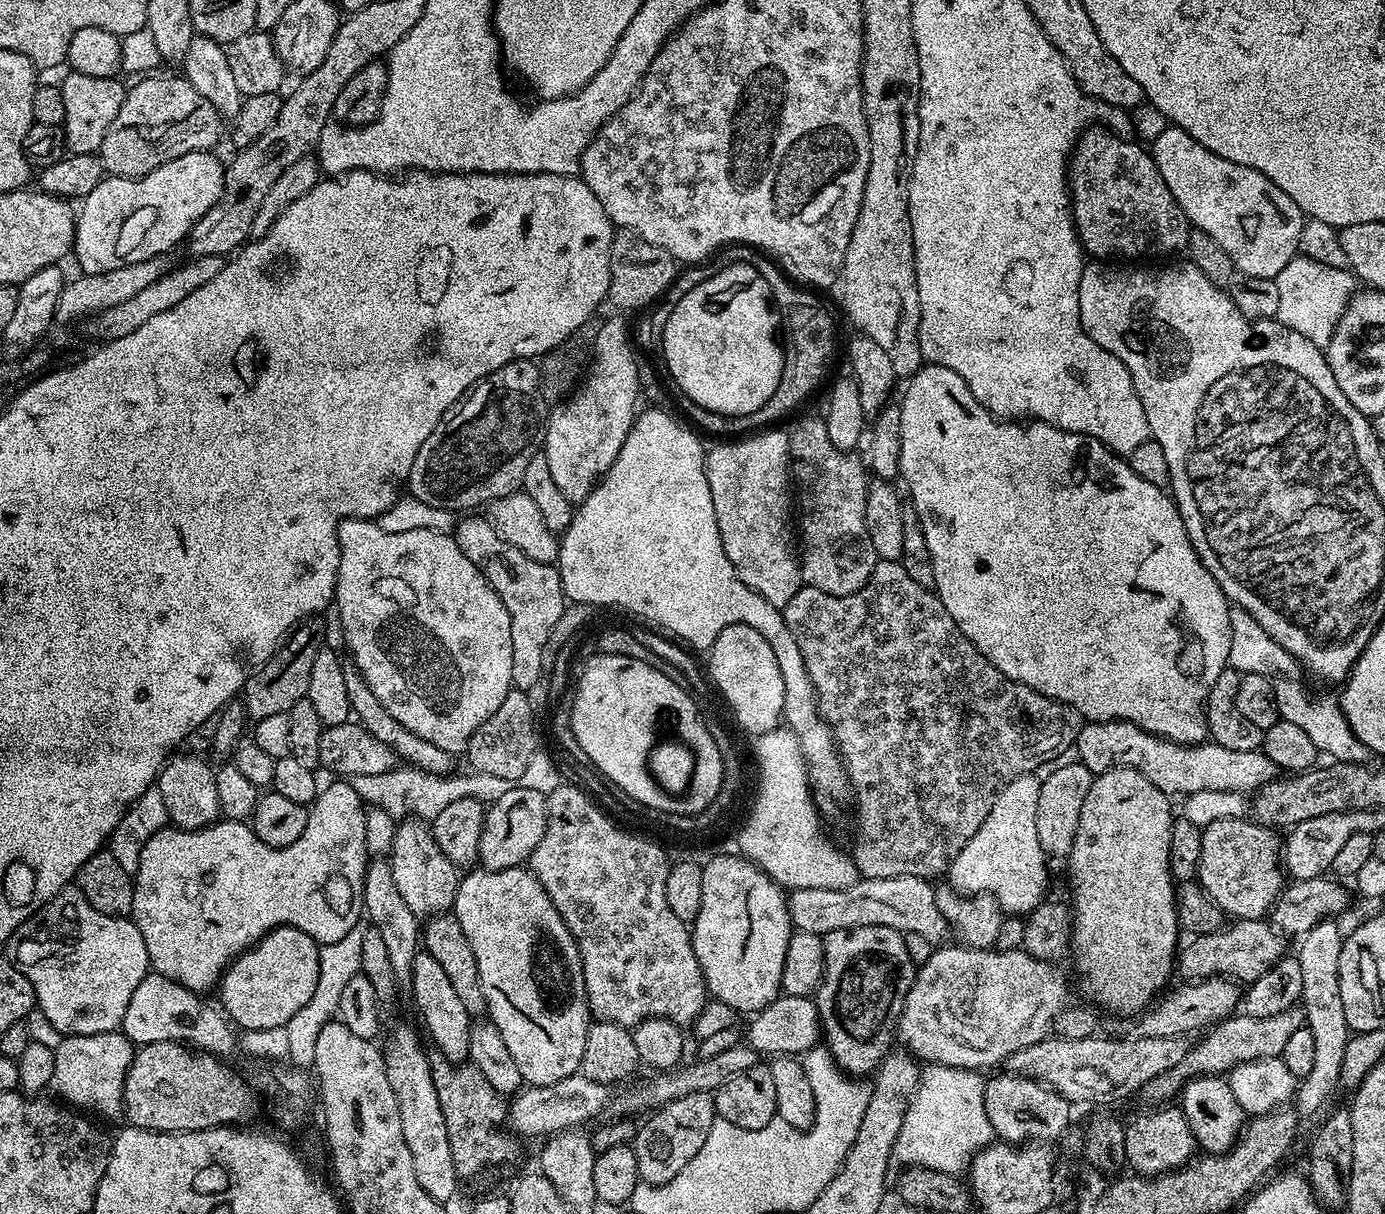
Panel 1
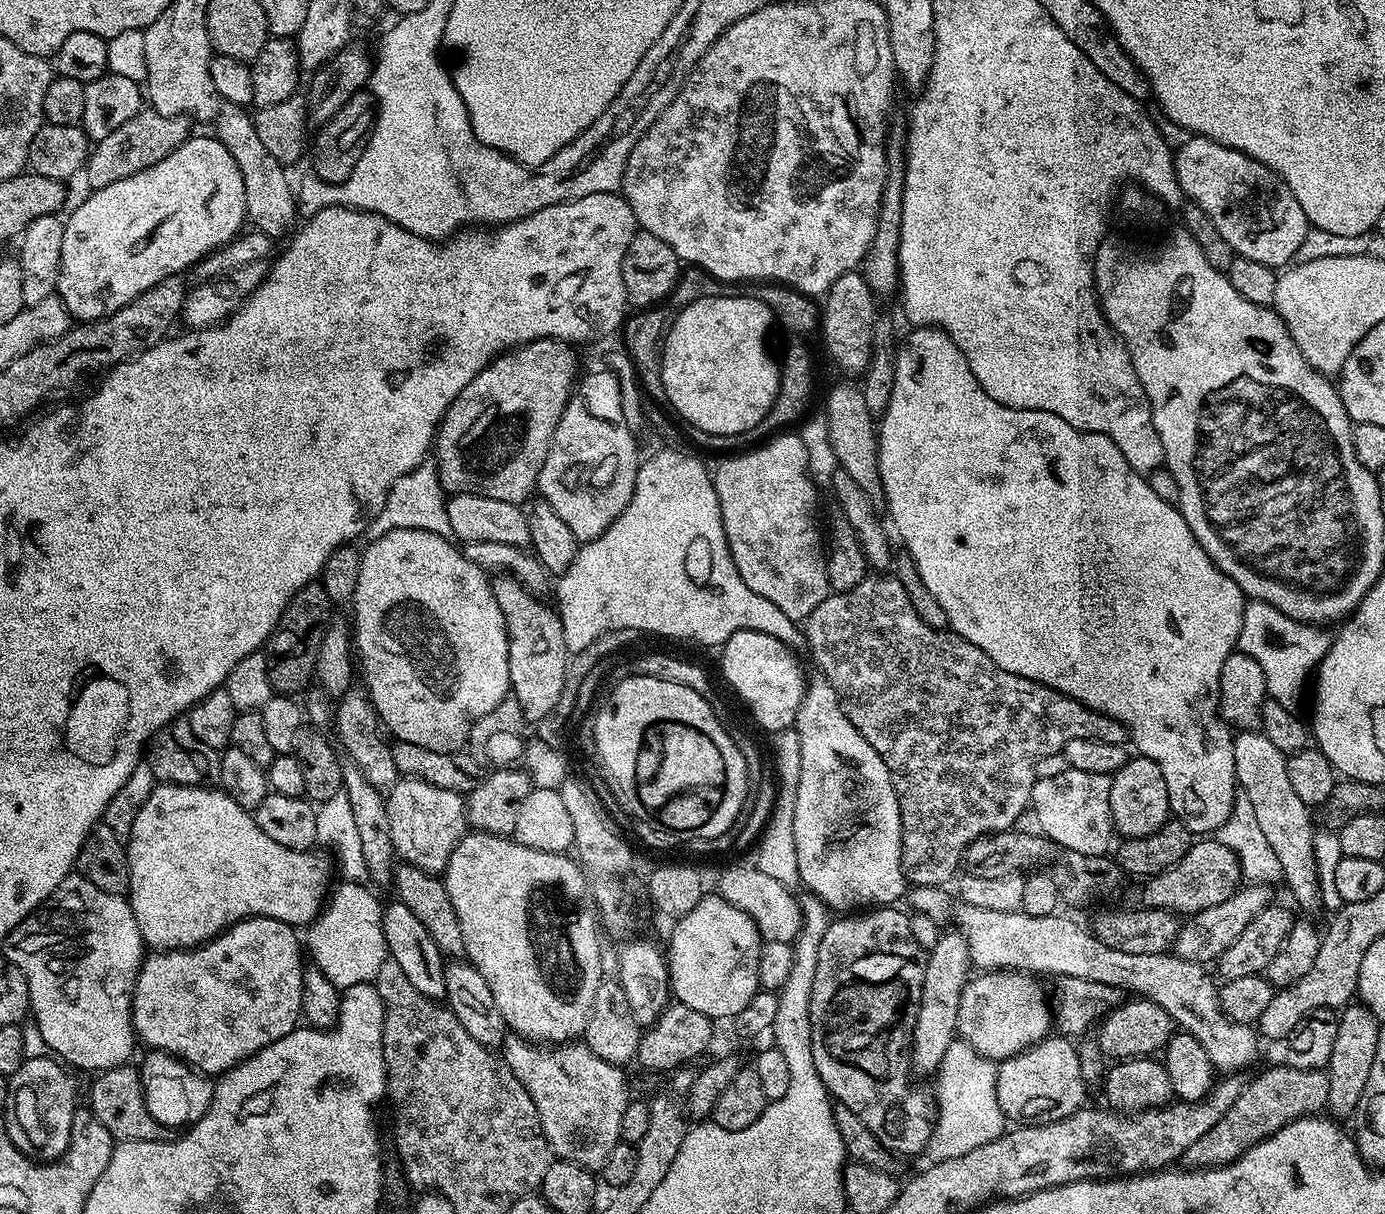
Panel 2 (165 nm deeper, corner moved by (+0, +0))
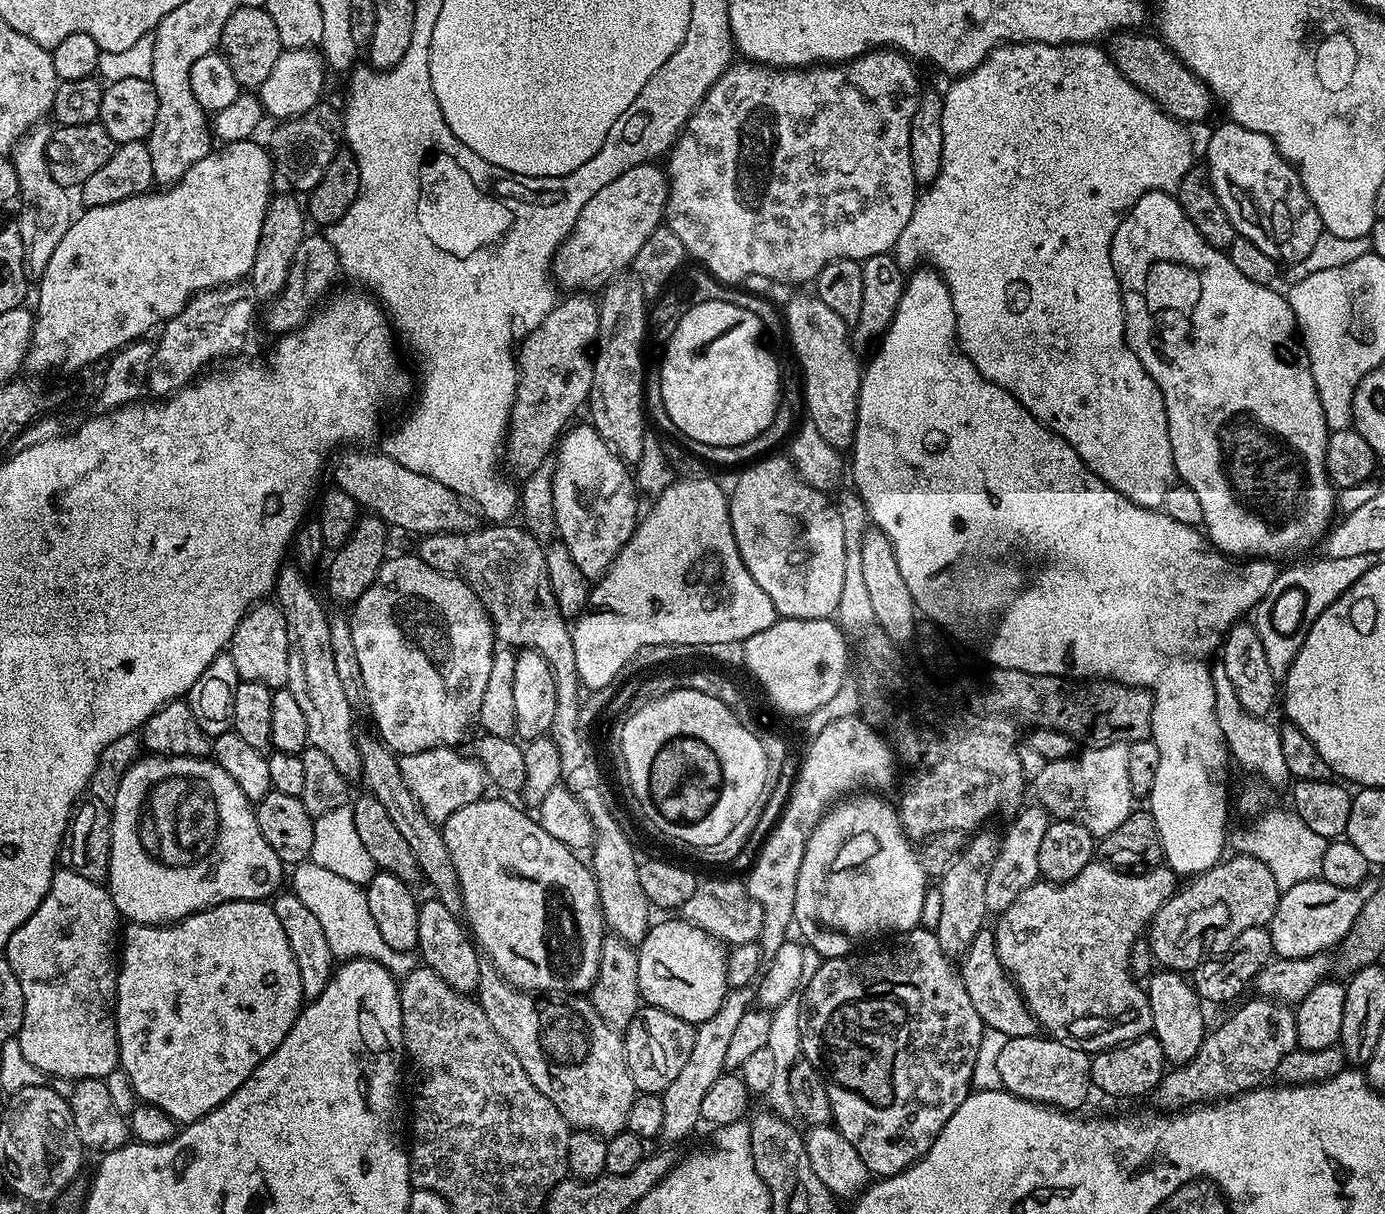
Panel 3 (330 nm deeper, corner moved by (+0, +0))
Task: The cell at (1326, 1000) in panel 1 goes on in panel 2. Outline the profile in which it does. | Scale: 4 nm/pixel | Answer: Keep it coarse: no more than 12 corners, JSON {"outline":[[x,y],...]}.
{"outline":[[1257,730],[1232,737],[1239,791],[1297,909],[1321,907],[1318,837],[1288,756]]}

